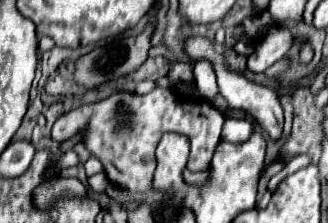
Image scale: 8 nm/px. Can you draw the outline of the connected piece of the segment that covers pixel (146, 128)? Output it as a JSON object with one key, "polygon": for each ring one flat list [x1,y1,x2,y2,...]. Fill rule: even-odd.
{"polygon":[[153,89,145,95,137,95,131,91,115,91,111,97,91,103,91,105,81,105,73,111,63,113,53,129,51,137,55,141,67,141,79,133,83,133,83,143,87,151,97,157,103,163,103,169,109,177,111,183,129,189,129,191,143,191,151,193,153,191,153,175,155,175,155,147,165,131,177,131,189,137,191,141,191,153,187,161,189,171,203,171,209,169,211,157,215,147,219,145,221,137,221,125,225,117,215,109,209,101,191,101,181,97,175,89],[119,105,125,113,131,115,129,119,129,129,121,131,121,119,117,117]]}

